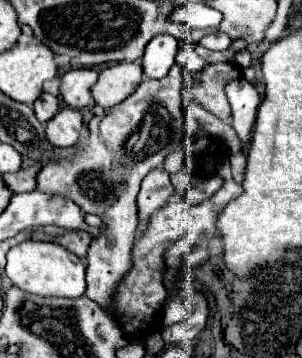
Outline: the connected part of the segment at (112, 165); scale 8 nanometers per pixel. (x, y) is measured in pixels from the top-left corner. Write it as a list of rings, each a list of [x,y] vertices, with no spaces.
[[[166,77],[158,81],[144,79],[128,99],[88,123],[90,137],[84,149],[78,149],[72,159],[50,163],[38,171],[36,191],[74,201],[84,213],[100,215],[107,227],[98,237],[93,237],[86,257],[86,295],[100,307],[110,307],[118,279],[130,271],[130,247],[134,247],[138,229],[136,195],[142,179],[160,167],[170,153],[186,149],[192,141],[184,117],[182,77],[178,81],[166,81]]]

